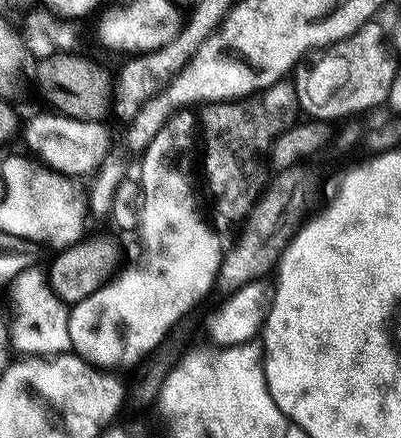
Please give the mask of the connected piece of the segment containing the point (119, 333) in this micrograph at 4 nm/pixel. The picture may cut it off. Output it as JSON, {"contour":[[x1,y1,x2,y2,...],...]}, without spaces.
{"contour":[[175,112,168,120,172,125,166,122,140,157,138,180,142,200,138,206,138,226,140,225,140,241,144,244,144,257,148,262,145,265,134,265,130,269,123,268,119,275,113,276,101,289,94,291,94,295,71,306,68,315,72,349,77,357,89,361,97,369,132,369,140,360,139,365,154,354,164,337,188,317,187,313,209,290,213,290,225,254,225,250,220,247,219,235,200,214,196,189,192,186,192,161,188,156,192,153,192,144,195,141,197,144,198,141,197,114,192,112,190,116,182,117,179,112]]}

